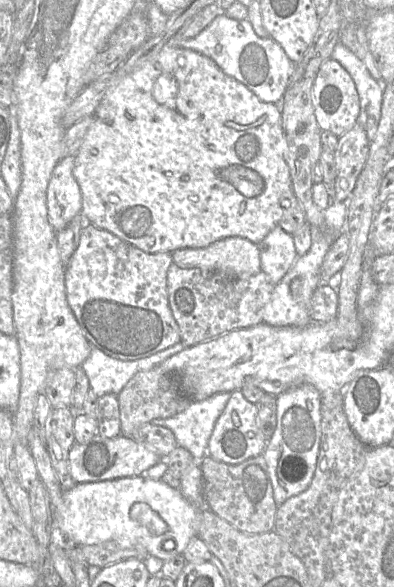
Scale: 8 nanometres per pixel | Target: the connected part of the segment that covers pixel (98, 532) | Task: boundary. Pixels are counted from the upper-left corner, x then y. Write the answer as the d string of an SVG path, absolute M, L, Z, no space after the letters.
M143 475L118 478L100 482L77 483L72 489L63 491L61 504L53 508L53 526L56 526L77 546L95 545L105 541L129 541L141 545L149 556L163 561L182 555L190 540L197 536L202 509L189 503L180 489L173 488L161 479Z

